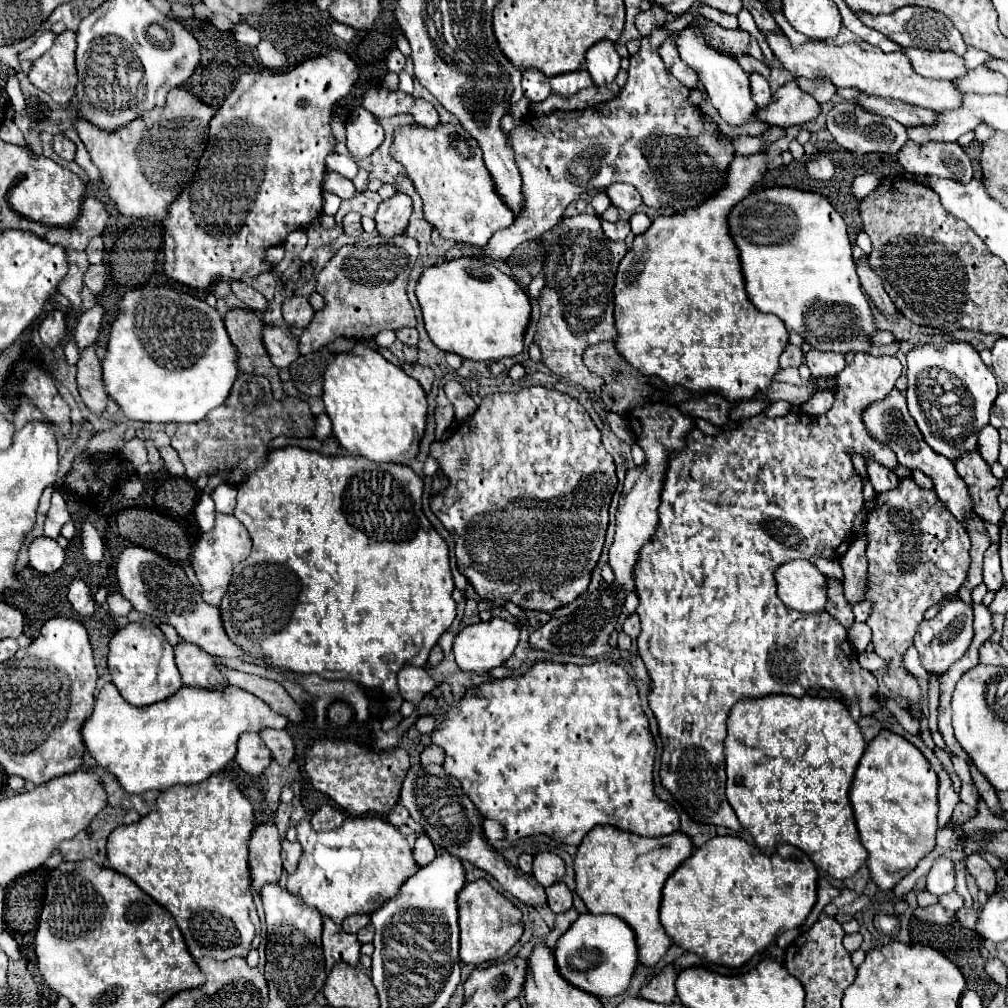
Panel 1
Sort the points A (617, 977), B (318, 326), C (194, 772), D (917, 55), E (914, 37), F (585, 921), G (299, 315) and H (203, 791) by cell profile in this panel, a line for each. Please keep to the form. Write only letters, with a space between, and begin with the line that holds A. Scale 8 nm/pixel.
A F
B
C
D
E
G
H

